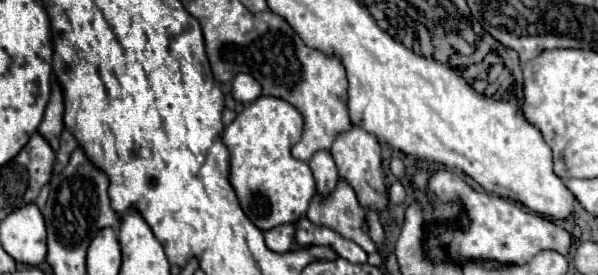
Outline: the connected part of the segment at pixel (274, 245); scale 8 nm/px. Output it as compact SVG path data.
M279 225L279 227L273 227L269 231L265 231L265 245L271 249L271 251L277 251L277 253L285 253L285 251L291 251L293 249L293 225Z

